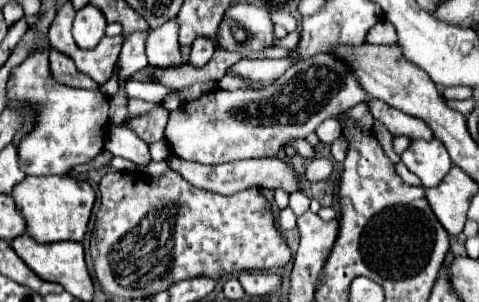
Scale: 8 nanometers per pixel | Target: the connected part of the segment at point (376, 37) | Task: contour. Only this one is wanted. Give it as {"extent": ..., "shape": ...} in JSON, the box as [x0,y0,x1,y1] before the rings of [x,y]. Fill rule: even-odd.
{"extent":[366,20,396,44],"shape":[[[380,20],[366,36],[366,42],[368,44],[396,44],[396,30],[394,30],[392,22]]]}

